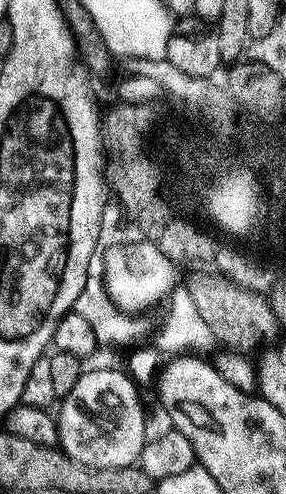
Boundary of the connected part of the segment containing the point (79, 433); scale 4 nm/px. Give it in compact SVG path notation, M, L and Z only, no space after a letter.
M70 392L61 397L56 419L58 444L62 451L89 468L137 465L138 455L147 442L144 434L145 411L138 416L106 416L106 404L74 404L74 395Z

